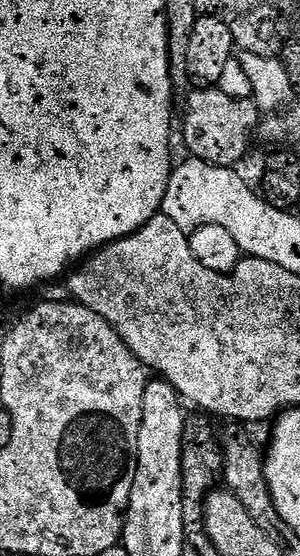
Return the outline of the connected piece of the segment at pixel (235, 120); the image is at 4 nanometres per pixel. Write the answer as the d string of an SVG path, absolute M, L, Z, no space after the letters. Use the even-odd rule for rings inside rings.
M196 88L184 106L184 146L193 158L215 166L235 167L252 146L252 133L262 122L262 111L251 98L228 96L219 88Z

